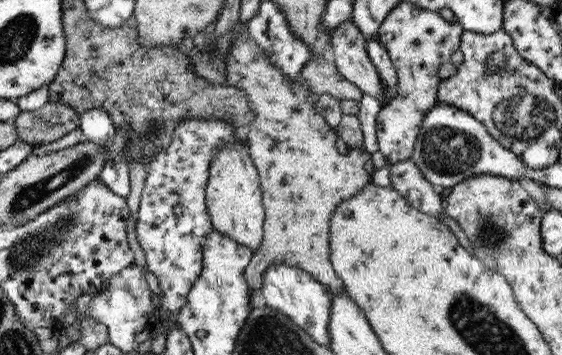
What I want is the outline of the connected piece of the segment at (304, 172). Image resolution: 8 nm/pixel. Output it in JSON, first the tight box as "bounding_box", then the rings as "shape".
{"bounding_box":[226,24,374,299],"shape":[[[248,24],[236,27],[232,50],[226,58],[226,83],[242,89],[248,97],[250,109],[254,111],[254,121],[250,122],[244,132],[248,152],[260,177],[260,186],[265,210],[263,224],[262,246],[252,255],[244,272],[246,283],[250,286],[250,299],[255,297],[255,292],[260,288],[266,268],[286,264],[296,266],[308,274],[312,274],[318,282],[327,288],[327,292],[342,294],[345,292],[342,279],[332,268],[330,252],[330,218],[334,210],[352,196],[360,194],[364,186],[372,179],[374,172],[373,162],[363,150],[354,149],[351,154],[344,155],[338,152],[335,146],[338,138],[337,130],[326,124],[322,112],[318,112],[316,103],[318,98],[308,90],[308,86],[298,84],[298,80],[288,80],[280,68],[270,64],[264,50],[248,36]]]}

